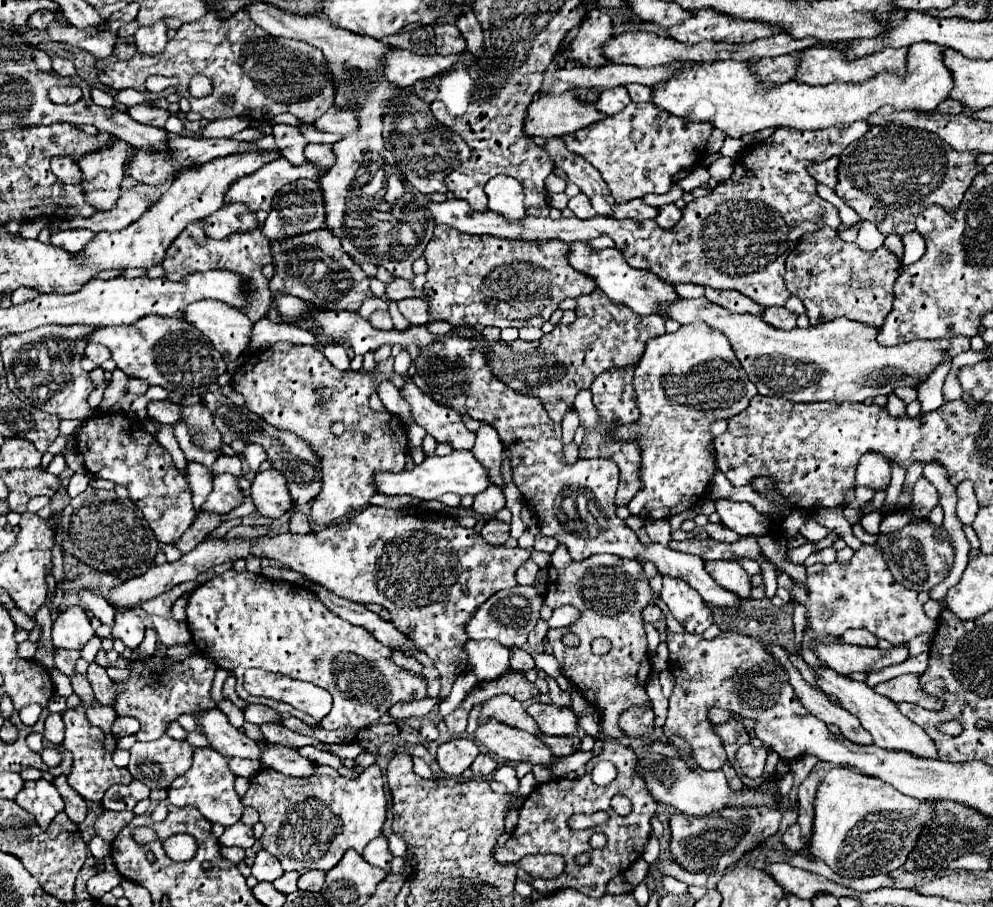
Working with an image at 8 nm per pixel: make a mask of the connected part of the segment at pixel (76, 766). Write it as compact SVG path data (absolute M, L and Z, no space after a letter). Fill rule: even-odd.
M80 703L76 709L66 709L62 713L64 725L66 725L66 737L62 741L62 747L66 751L72 753L72 771L68 773L68 783L86 799L86 801L102 801L104 791L114 785L114 783L132 783L132 775L126 767L116 767L112 763L112 751L104 747L104 739L106 733L92 725L86 719L86 711L84 711L84 703Z

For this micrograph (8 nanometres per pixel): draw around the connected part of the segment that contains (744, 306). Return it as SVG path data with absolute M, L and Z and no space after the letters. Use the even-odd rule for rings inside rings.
M712 287L704 289L704 297L710 303L716 303L732 313L752 313L752 315L762 315L764 307L760 307L758 303L752 303L752 299L748 299L746 295L740 295L738 291L716 291Z

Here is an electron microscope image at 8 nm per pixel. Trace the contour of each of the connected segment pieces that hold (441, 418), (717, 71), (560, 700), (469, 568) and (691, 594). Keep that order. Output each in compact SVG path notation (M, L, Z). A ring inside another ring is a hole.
M412 379L406 381L406 385L400 389L400 395L410 403L414 421L438 443L448 443L454 449L472 447L476 435L464 427L460 413L454 411L454 407L436 403L426 391L416 387Z
M914 43L908 51L908 75L904 79L896 79L894 75L878 75L868 83L832 83L824 87L798 83L796 79L790 79L782 85L764 83L752 71L750 61L696 63L692 67L684 67L682 73L674 75L674 79L654 87L652 103L678 117L692 121L712 121L714 127L722 129L728 137L734 139L766 127L816 131L850 125L854 121L868 121L872 113L886 105L898 111L934 111L938 103L948 99L954 87L954 77L944 65L944 51L944 45Z
M546 677L546 683L548 683L548 697L552 699L552 703L554 705L566 705L566 707L570 707L570 695L568 693L564 693L560 687L558 687L558 683L554 681L554 677Z
M366 507L364 511L356 513L354 517L332 523L316 533L306 533L306 535L294 535L294 533L284 533L276 537L260 537L256 543L250 541L222 541L222 539L208 539L202 541L196 549L190 553L182 555L176 563L164 563L164 565L152 565L144 575L134 577L130 581L124 581L122 585L116 585L108 591L108 603L116 609L128 607L134 609L142 605L144 601L158 597L160 593L172 589L178 583L184 581L194 581L200 573L206 569L212 569L214 565L220 565L230 559L246 559L248 555L256 557L268 557L274 559L298 573L304 573L310 581L334 591L340 597L352 599L356 603L380 603L384 609L390 611L390 621L396 625L396 629L408 639L416 643L420 651L424 651L440 671L440 699L444 699L452 683L456 681L458 675L462 675L468 669L466 655L462 645L466 643L468 635L464 631L466 619L472 617L472 611L480 607L490 595L494 595L500 589L510 589L516 585L514 573L516 569L530 559L532 549L524 547L504 547L504 545L490 545L482 539L480 533L474 529L466 529L458 523L458 519L442 513L434 513L424 507L408 507L400 511L384 509L384 507Z
M662 575L660 599L688 633L704 633L712 625L710 607L700 599L698 591L688 587L682 579Z

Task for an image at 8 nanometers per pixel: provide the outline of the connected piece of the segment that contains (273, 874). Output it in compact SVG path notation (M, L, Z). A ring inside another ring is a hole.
M264 849L256 853L254 863L252 863L252 875L258 881L274 881L282 875L282 865L274 855L268 855Z

